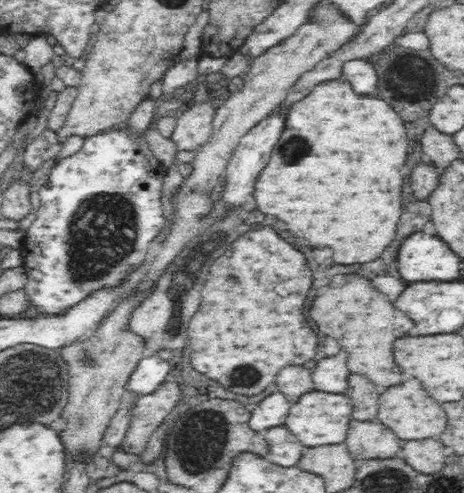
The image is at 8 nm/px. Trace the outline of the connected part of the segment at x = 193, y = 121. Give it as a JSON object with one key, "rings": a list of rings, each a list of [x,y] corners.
{"rings":[[[202,102],[179,112],[174,131],[169,137],[176,146],[176,152],[196,152],[201,146],[208,144],[213,133],[214,115],[215,110],[209,102]]]}

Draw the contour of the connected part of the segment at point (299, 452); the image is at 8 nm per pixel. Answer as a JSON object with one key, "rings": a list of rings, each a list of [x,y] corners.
{"rings":[[[285,426],[262,433],[269,447],[268,460],[283,468],[296,467],[306,450],[301,442]]]}

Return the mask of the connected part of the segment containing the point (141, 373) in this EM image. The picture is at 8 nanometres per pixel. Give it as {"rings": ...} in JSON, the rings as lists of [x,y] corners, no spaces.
{"rings":[[[149,352],[149,355],[140,360],[136,370],[134,370],[128,384],[128,390],[140,395],[150,394],[166,382],[168,374],[173,369],[170,361]]]}

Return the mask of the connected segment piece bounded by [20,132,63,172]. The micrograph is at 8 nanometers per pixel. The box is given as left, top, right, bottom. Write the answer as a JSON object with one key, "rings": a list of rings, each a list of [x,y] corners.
{"rings":[[[42,132],[25,148],[20,167],[36,171],[45,161],[54,158],[62,150],[63,141],[55,132]]]}

